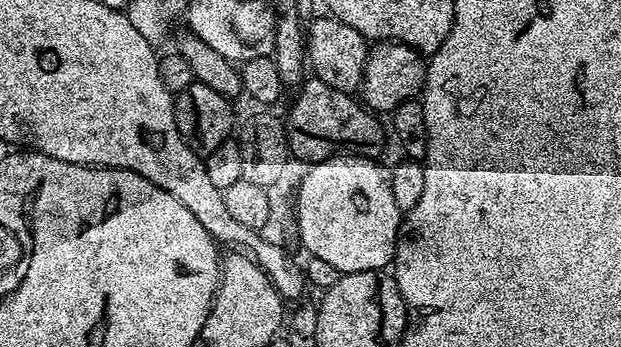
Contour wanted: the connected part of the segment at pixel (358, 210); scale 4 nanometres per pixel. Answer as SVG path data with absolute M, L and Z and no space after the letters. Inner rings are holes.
M341 155L309 164L296 193L296 229L305 254L323 259L338 272L384 271L393 264L402 236L402 214L390 191L390 169L371 157Z

